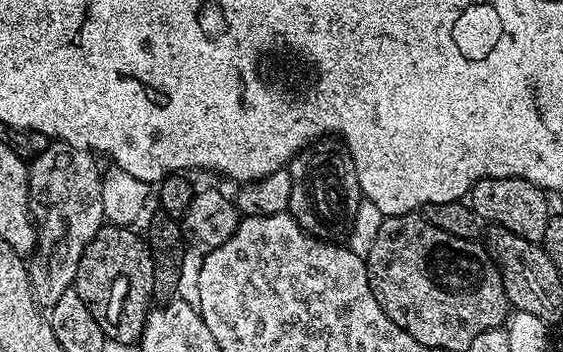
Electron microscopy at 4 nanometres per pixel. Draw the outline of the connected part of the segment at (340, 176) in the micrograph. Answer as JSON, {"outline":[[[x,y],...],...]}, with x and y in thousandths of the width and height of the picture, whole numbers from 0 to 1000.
{"outline":[[[563,398],[554,406],[552,415],[542,415],[540,423],[529,429],[520,443],[519,457],[512,463],[508,480],[512,486],[512,506],[519,514],[519,531],[515,534],[515,580],[512,582],[510,605],[517,608],[526,622],[528,636],[536,645],[540,662],[552,665],[556,676],[570,682],[611,682],[616,679],[620,659],[625,656],[625,639],[629,636],[629,611],[636,602],[643,571],[643,531],[636,523],[636,489],[632,486],[632,469],[629,455],[622,443],[618,418],[609,409],[599,409],[590,398]]]}

